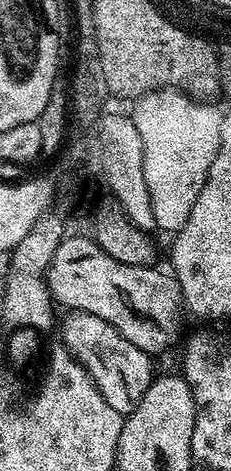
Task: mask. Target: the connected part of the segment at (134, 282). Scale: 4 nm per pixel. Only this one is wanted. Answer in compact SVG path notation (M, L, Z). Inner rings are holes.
M70 234L62 239L49 262L43 279L49 284L54 304L74 312L94 315L114 326L133 345L150 357L157 357L173 343L183 316L181 290L172 274L156 271L156 266L123 265L107 257L92 238Z

